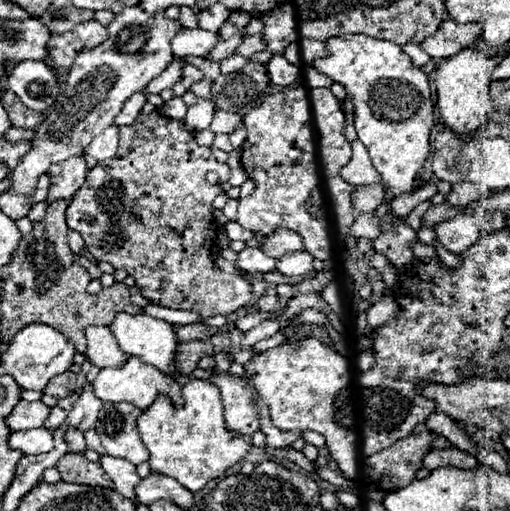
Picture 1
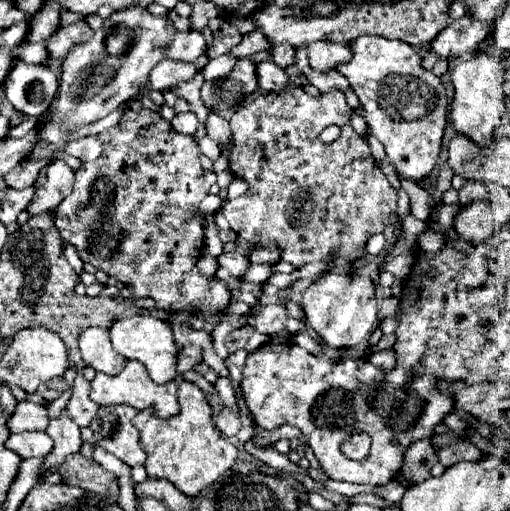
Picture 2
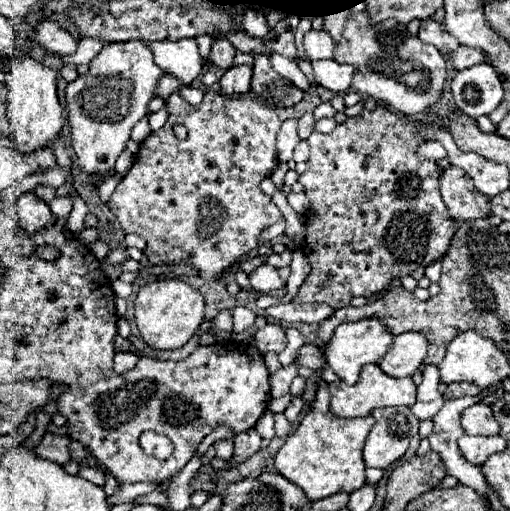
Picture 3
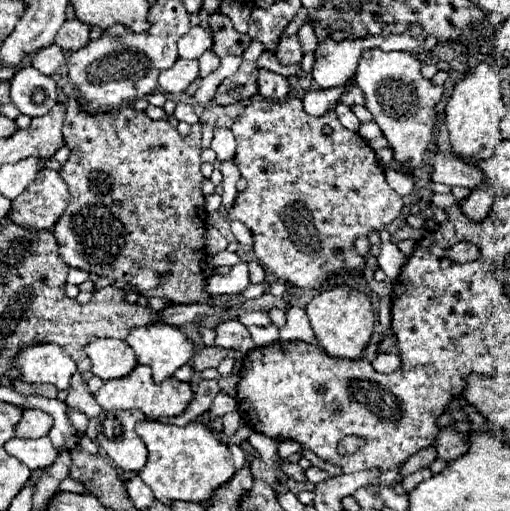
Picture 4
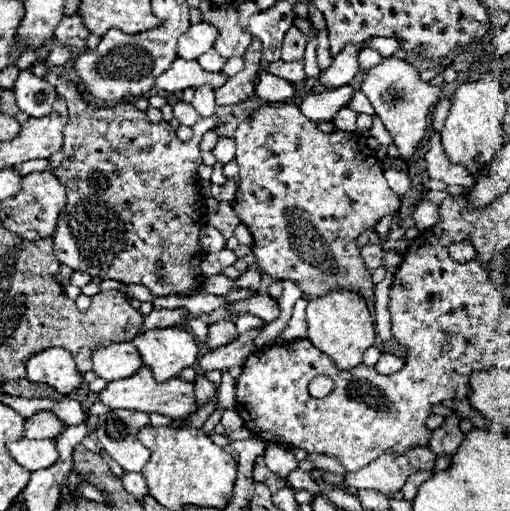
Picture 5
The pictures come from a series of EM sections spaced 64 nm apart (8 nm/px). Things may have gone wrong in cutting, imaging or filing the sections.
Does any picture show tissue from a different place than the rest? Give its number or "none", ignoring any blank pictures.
none

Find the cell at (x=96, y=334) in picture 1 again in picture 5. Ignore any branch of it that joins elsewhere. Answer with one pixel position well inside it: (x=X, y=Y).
(x=116, y=361)

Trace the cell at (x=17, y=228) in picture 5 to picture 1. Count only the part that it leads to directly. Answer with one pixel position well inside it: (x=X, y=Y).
(x=67, y=177)

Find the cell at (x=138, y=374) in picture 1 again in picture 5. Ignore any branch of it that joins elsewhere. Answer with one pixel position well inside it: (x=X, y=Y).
(x=176, y=399)

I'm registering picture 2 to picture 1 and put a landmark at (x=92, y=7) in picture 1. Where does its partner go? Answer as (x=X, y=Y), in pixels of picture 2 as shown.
(x=82, y=8)

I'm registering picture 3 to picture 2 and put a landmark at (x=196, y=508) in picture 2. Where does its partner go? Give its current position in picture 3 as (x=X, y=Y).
(x=313, y=508)

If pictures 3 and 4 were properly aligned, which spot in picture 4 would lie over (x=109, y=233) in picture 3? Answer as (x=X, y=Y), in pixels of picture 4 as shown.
(x=400, y=233)

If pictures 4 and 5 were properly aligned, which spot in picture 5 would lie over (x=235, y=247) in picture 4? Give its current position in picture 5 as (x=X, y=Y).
(x=235, y=247)

